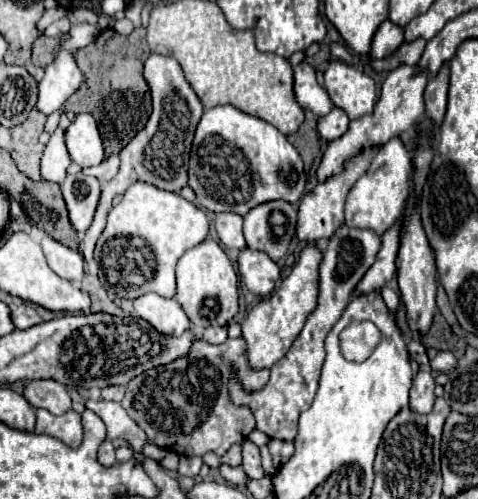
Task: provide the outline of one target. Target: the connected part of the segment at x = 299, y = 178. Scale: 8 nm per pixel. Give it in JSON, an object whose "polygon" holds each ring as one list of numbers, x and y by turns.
{"polygon":[[232,105,212,107,212,109,204,111,204,115,198,123,196,135,194,135,188,175,190,175,188,185,194,189,198,205,208,211,214,211,214,213,228,211,228,213,246,215,256,205,276,201,276,199,296,203,302,197,304,187,306,187,304,163,302,163,298,151,288,143,286,135,282,135,270,123,266,123,258,117,252,117,248,113,242,113,240,109,236,109]]}

